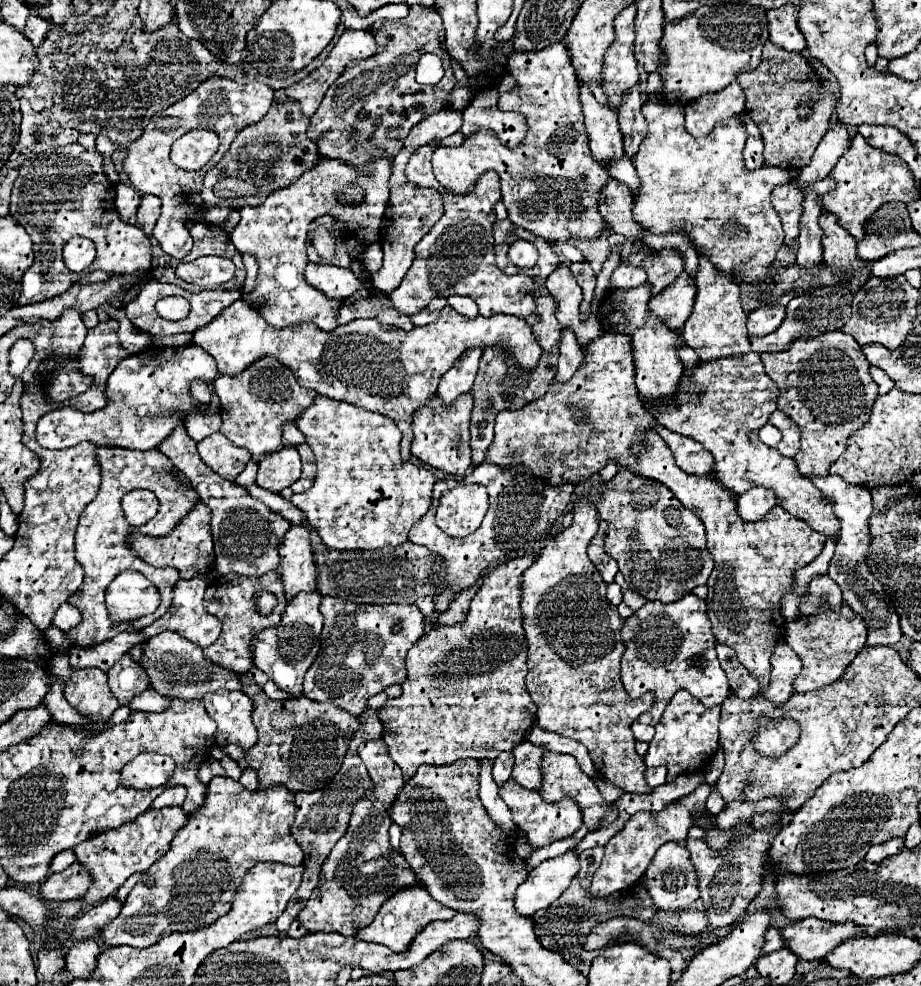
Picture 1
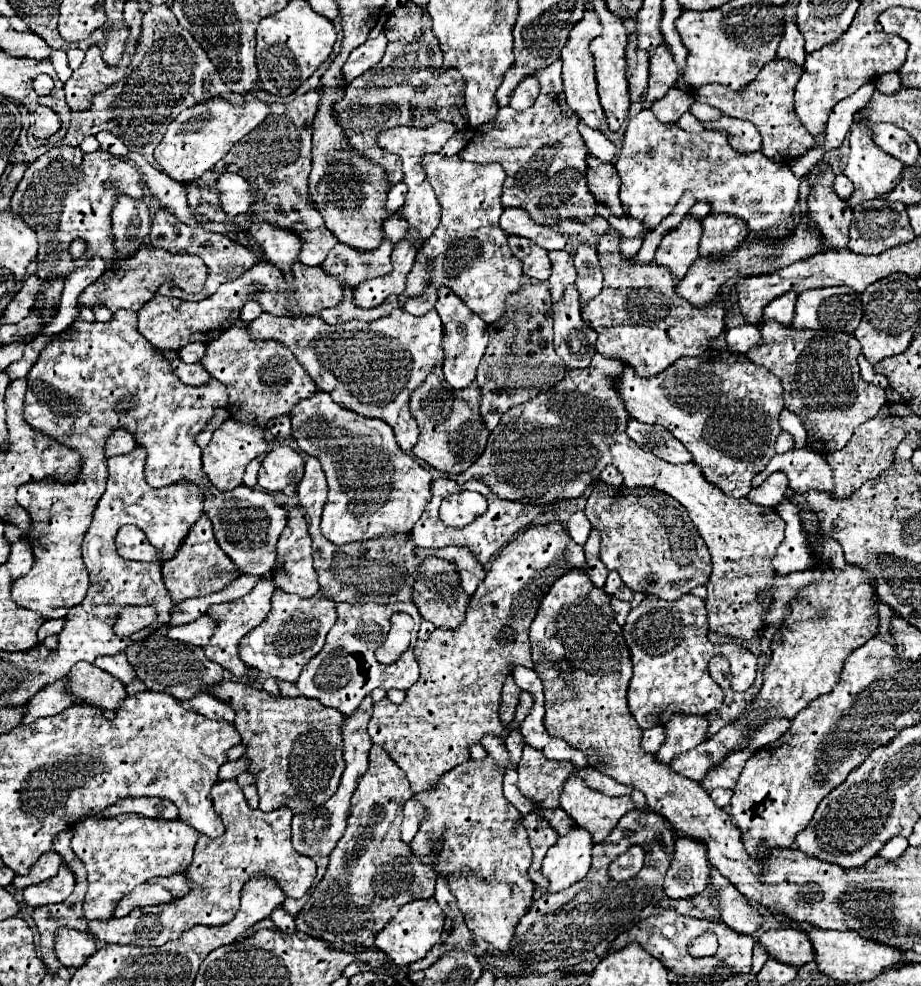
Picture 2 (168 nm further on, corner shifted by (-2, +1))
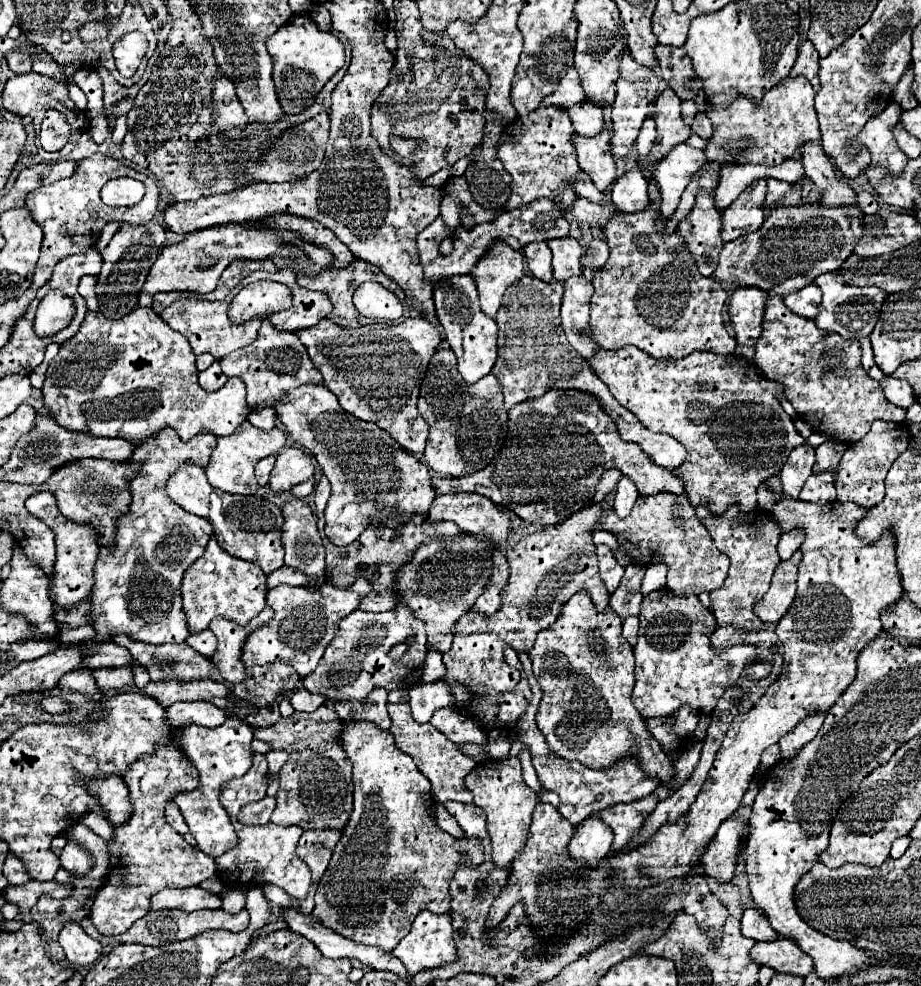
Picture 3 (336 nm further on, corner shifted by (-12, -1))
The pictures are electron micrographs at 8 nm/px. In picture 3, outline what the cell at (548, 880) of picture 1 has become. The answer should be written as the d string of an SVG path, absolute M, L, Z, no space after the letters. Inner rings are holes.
M588 817L576 827L566 849L572 861L598 867L598 863L610 855L612 839L612 829L606 823L602 823L598 817Z

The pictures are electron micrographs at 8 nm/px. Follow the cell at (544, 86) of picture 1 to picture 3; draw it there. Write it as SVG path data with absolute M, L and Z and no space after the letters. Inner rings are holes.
M556 105L546 107L546 109L536 109L526 117L516 117L512 123L508 123L504 127L504 135L500 135L500 145L498 145L498 159L504 163L504 169L512 177L512 183L510 183L512 193L506 203L506 209L516 209L516 207L522 207L530 201L546 197L546 199L552 199L562 213L568 211L568 207L578 197L572 183L574 183L574 177L580 175L576 147L572 147L572 135L576 135L576 131L572 127L568 111L562 107L556 107Z

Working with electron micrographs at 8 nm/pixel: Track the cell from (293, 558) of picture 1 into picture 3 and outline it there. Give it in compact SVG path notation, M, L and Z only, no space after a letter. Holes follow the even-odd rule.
M292 499L282 507L284 513L284 527L282 527L282 545L284 545L284 563L292 569L298 569L300 573L308 577L316 577L314 585L308 585L308 589L318 589L326 581L324 573L324 545L320 539L320 533L316 529L316 519L308 503L300 499Z

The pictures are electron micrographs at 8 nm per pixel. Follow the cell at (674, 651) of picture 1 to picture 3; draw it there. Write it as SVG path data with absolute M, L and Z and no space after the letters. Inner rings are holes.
M668 589L644 595L640 635L634 645L636 685L632 693L632 703L644 719L672 717L682 705L690 705L700 715L708 715L724 691L742 679L742 673L748 671L754 659L758 661L758 647L746 643L716 653L710 643L716 627L712 609L704 607L696 595L676 597ZM728 663L734 667L732 671L726 671Z

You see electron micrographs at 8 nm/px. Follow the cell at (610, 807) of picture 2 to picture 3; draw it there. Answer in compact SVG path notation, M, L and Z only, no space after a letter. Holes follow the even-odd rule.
M652 793L644 799L636 799L632 803L618 803L598 813L598 817L614 831L612 851L622 851L626 847L626 843L640 831L642 821L654 811L658 801L660 797Z

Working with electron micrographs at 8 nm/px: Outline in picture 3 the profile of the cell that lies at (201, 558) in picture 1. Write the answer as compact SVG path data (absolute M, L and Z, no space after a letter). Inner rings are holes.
M212 535L204 549L204 555L196 563L192 563L192 567L188 567L188 571L184 573L182 601L182 611L186 613L190 633L204 631L208 623L218 615L242 625L264 609L266 575L258 565L228 555Z

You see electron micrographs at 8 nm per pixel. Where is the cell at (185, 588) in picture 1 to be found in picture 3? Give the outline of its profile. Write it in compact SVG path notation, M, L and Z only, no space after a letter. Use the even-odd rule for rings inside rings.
M204 629L200 633L192 633L186 643L190 647L194 647L198 653L202 653L204 657L212 657L216 651L216 635L212 635L210 629Z

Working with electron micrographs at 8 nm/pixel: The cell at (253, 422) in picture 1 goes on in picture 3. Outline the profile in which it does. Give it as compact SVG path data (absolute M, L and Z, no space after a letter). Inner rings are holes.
M264 323L258 331L258 337L240 351L232 351L224 359L220 359L222 373L226 377L240 377L246 383L248 405L252 411L262 411L266 407L274 407L274 403L300 385L322 385L322 375L312 365L306 347L296 339L296 333L276 331L270 323Z

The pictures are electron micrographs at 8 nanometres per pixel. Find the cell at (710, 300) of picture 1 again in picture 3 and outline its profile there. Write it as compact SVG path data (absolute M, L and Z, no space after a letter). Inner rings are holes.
M758 179L758 181L752 181L748 189L730 207L722 211L722 231L720 233L726 243L762 227L764 197L766 197L766 183L764 179Z

